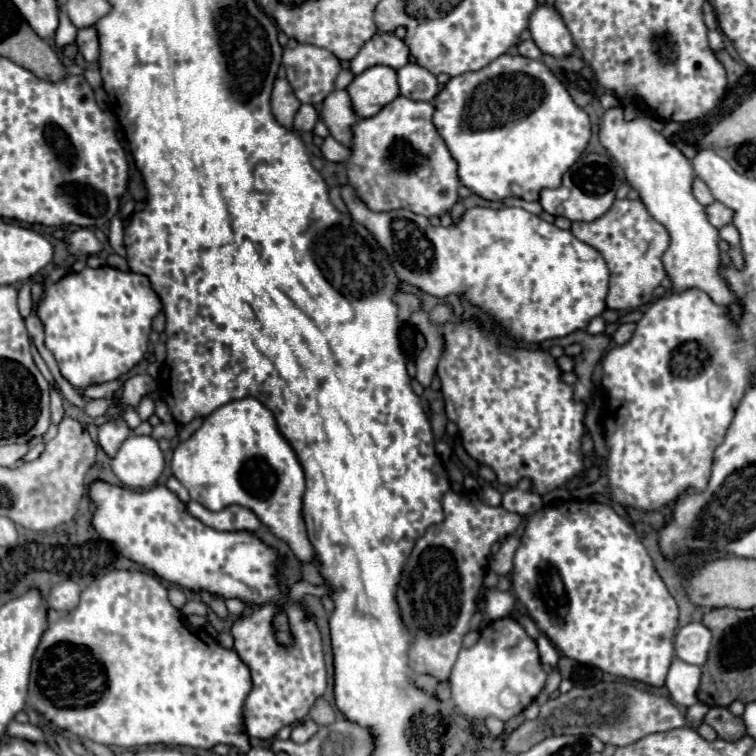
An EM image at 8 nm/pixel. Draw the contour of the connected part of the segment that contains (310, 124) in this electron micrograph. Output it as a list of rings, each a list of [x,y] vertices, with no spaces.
[[[302,105],[294,117],[294,129],[296,131],[312,131],[318,121],[318,113],[312,105]]]

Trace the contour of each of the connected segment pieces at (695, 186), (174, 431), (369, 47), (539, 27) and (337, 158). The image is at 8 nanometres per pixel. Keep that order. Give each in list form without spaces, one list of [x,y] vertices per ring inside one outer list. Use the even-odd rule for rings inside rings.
[[[694,177],[694,181],[692,181],[692,193],[694,193],[694,197],[696,197],[702,205],[710,205],[710,203],[714,201],[714,197],[712,197],[712,193],[710,193],[710,187],[708,187],[702,179],[696,179],[696,177]]]
[[[160,423],[160,425],[156,425],[156,427],[154,427],[152,437],[154,437],[154,439],[160,439],[160,437],[174,439],[174,437],[178,435],[178,431],[180,431],[180,427],[178,427],[176,423]]]
[[[376,33],[350,61],[350,69],[354,75],[374,65],[388,65],[392,69],[400,69],[404,67],[404,63],[408,63],[408,59],[408,45],[400,37],[396,37],[394,33]]]
[[[540,5],[530,15],[528,29],[532,33],[534,43],[546,55],[556,55],[556,59],[562,59],[564,55],[572,55],[576,51],[572,35],[554,5]]]
[[[328,135],[324,139],[324,145],[320,147],[320,153],[330,163],[344,163],[348,159],[348,155],[350,155],[350,149],[344,147],[342,143],[338,143],[332,135]]]

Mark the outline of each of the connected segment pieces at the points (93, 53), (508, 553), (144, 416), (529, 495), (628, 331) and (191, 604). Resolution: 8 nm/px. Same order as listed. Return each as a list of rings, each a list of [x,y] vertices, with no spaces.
[[[96,27],[80,29],[78,37],[76,37],[76,43],[78,43],[78,49],[80,49],[80,53],[84,55],[84,59],[88,63],[98,61],[98,57],[100,57],[100,45],[98,45],[98,31],[96,31]]]
[[[510,535],[502,541],[502,547],[500,551],[492,557],[490,561],[490,571],[498,573],[498,575],[510,575],[512,571],[512,563],[514,563],[514,553],[516,553],[516,547],[520,545],[520,539],[516,535]]]
[[[144,397],[142,403],[140,403],[140,407],[136,411],[138,411],[138,415],[140,415],[142,421],[148,421],[154,415],[154,401],[150,397]]]
[[[522,479],[518,487],[512,487],[502,495],[502,507],[522,517],[528,517],[542,509],[542,499],[540,495],[530,491],[530,481]]]
[[[624,323],[624,325],[620,325],[618,329],[616,329],[616,333],[614,333],[614,343],[616,345],[624,345],[624,343],[628,343],[628,339],[632,337],[632,333],[634,333],[634,323]]]
[[[186,601],[186,605],[182,607],[182,613],[188,615],[206,615],[208,607],[202,601]]]

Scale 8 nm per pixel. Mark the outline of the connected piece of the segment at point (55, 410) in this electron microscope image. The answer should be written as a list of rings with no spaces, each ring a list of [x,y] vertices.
[[[52,389],[52,403],[50,403],[50,411],[52,411],[52,421],[58,423],[64,415],[64,409],[62,409],[62,395],[58,389]]]

